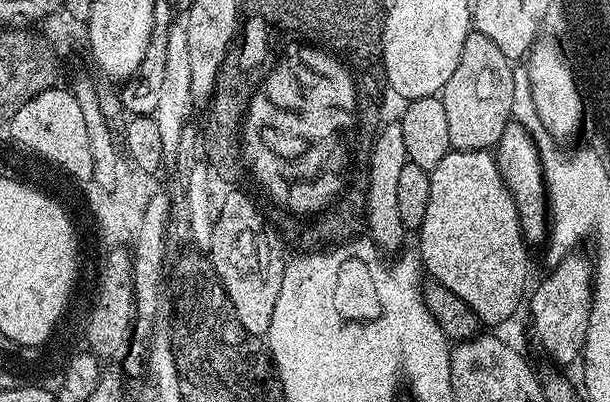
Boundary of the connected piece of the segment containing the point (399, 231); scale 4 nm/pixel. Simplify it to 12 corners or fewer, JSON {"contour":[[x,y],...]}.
{"contour":[[399,124],[378,130],[367,185],[369,241],[403,245],[397,182],[408,159]]}

